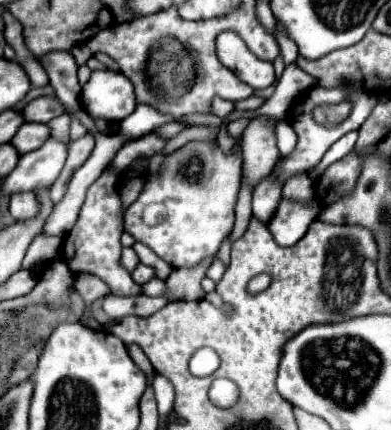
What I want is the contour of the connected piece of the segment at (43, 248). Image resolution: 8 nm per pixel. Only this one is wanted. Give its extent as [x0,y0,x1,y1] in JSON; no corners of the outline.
[23,235,61,269]

